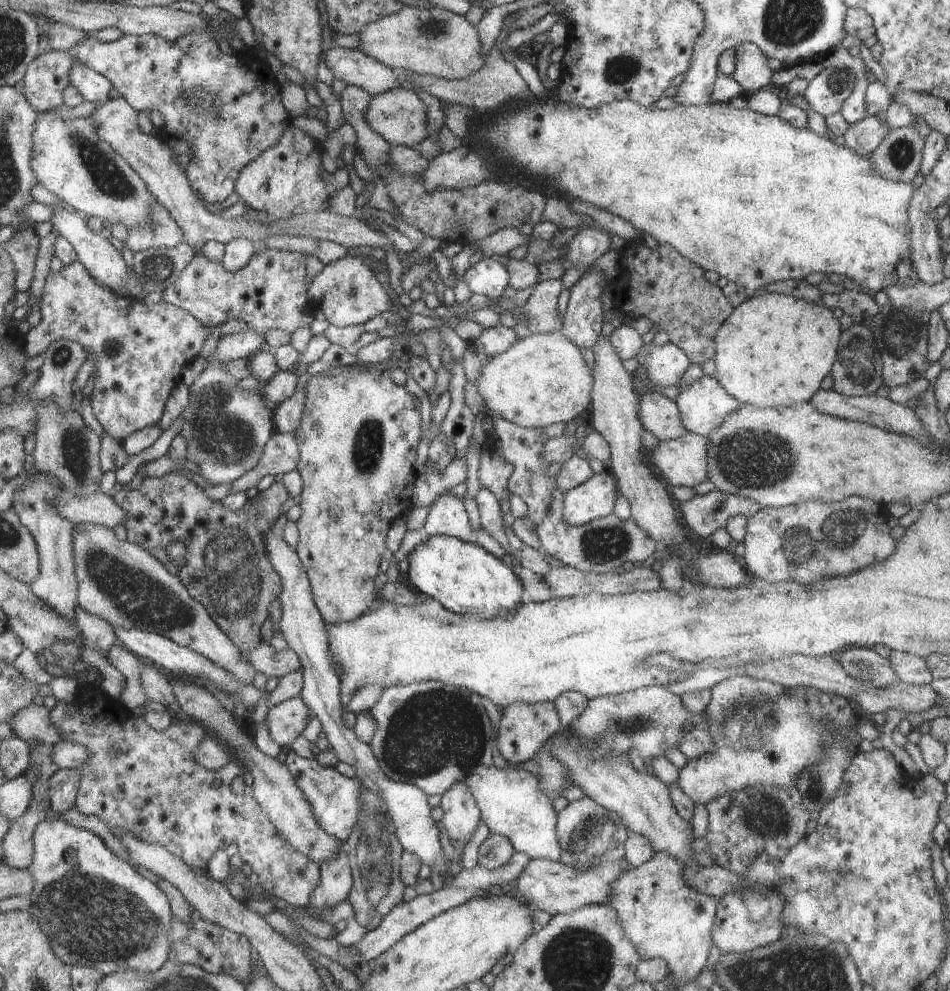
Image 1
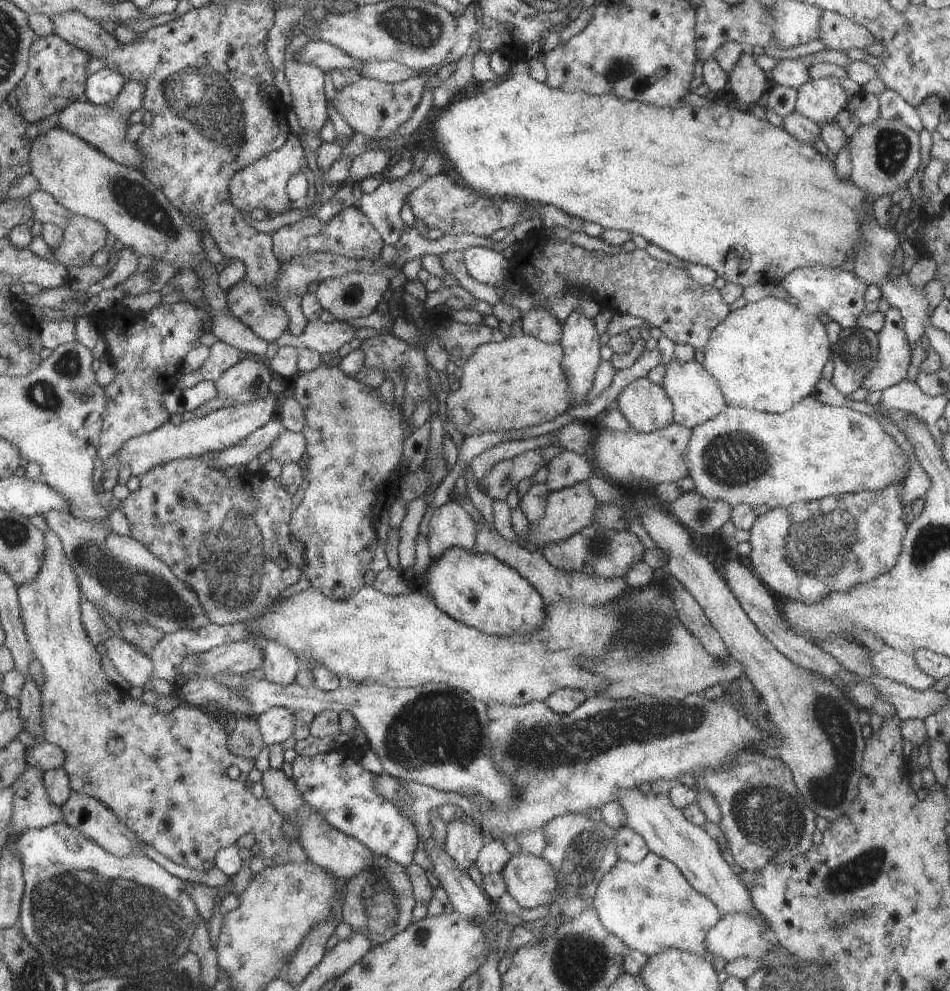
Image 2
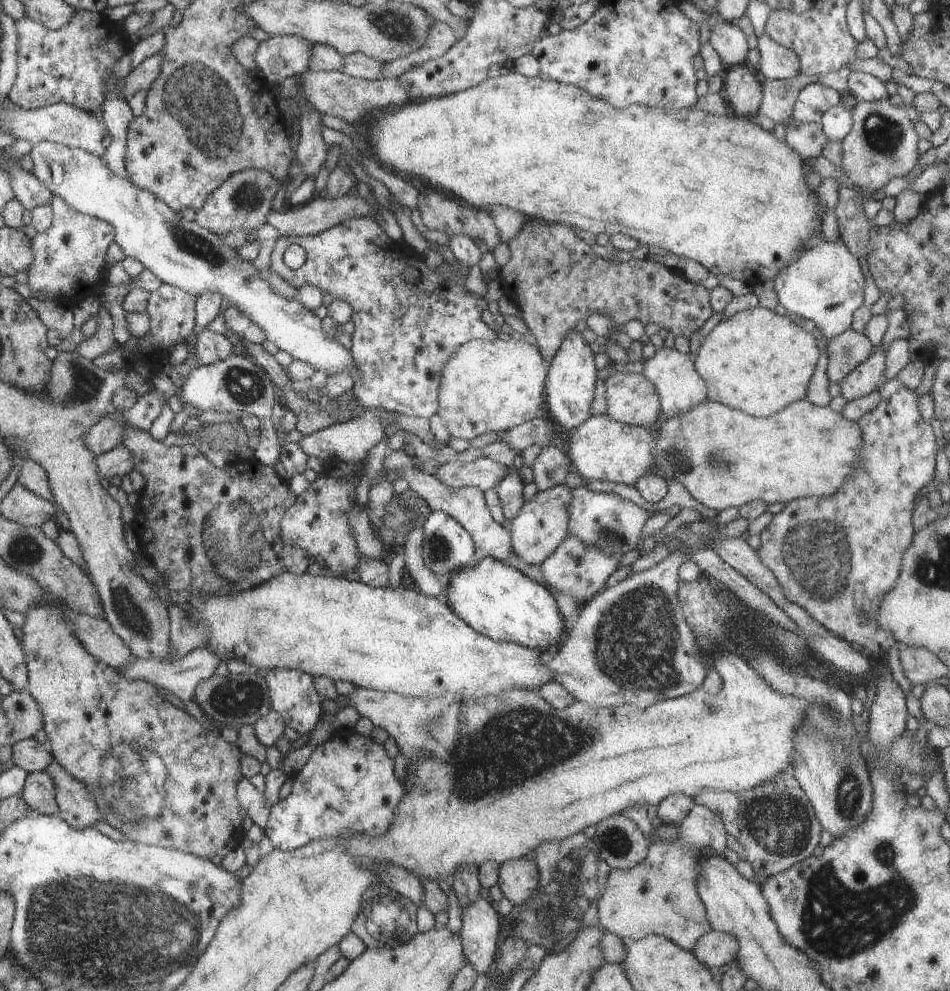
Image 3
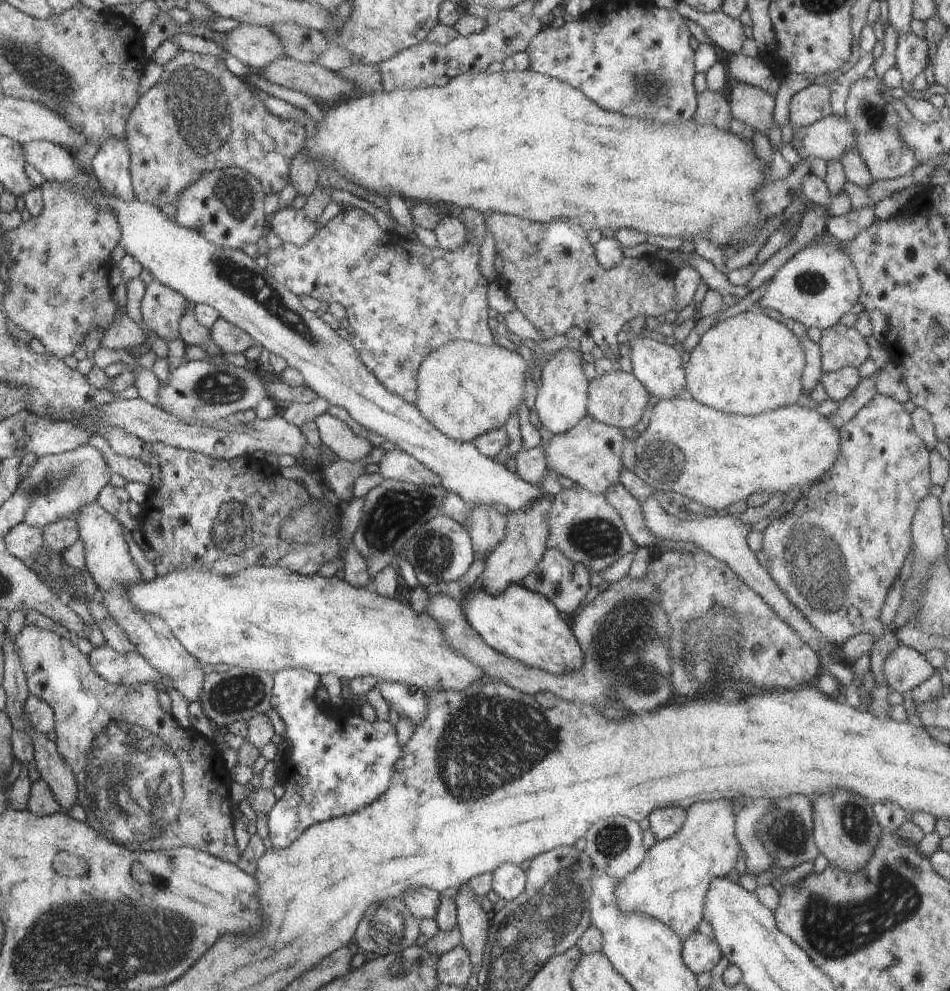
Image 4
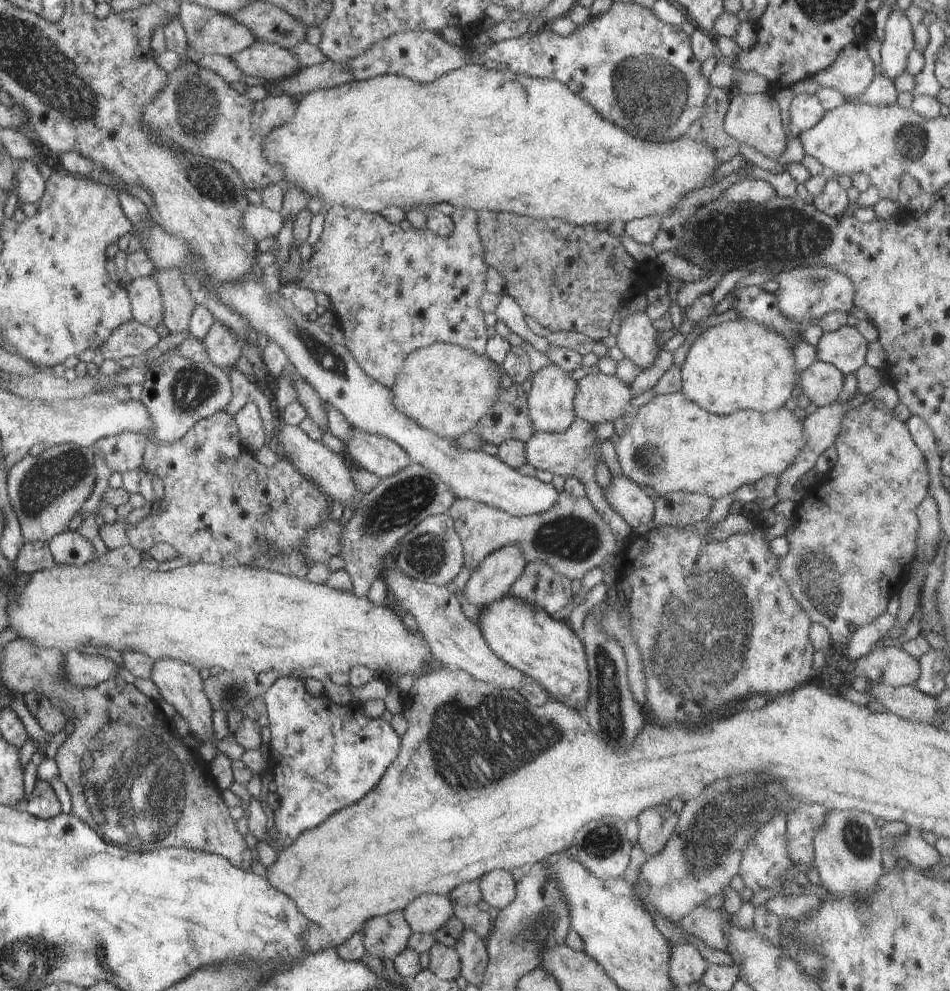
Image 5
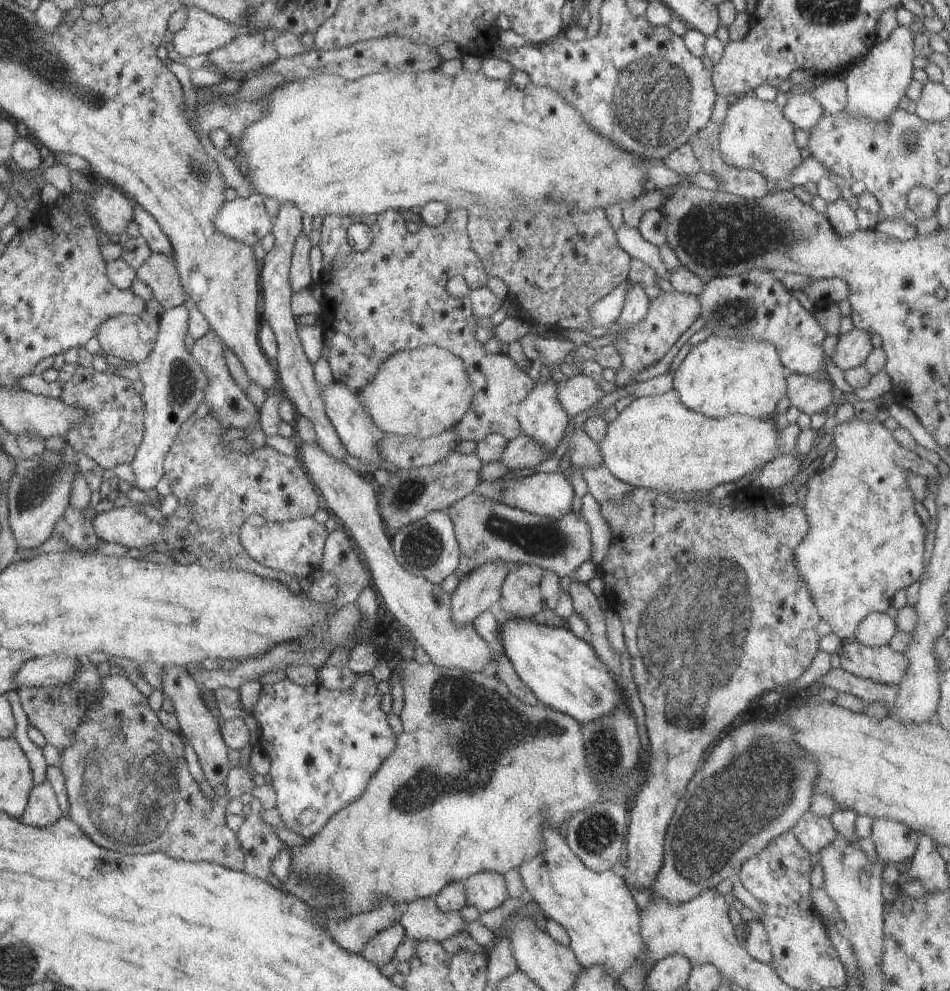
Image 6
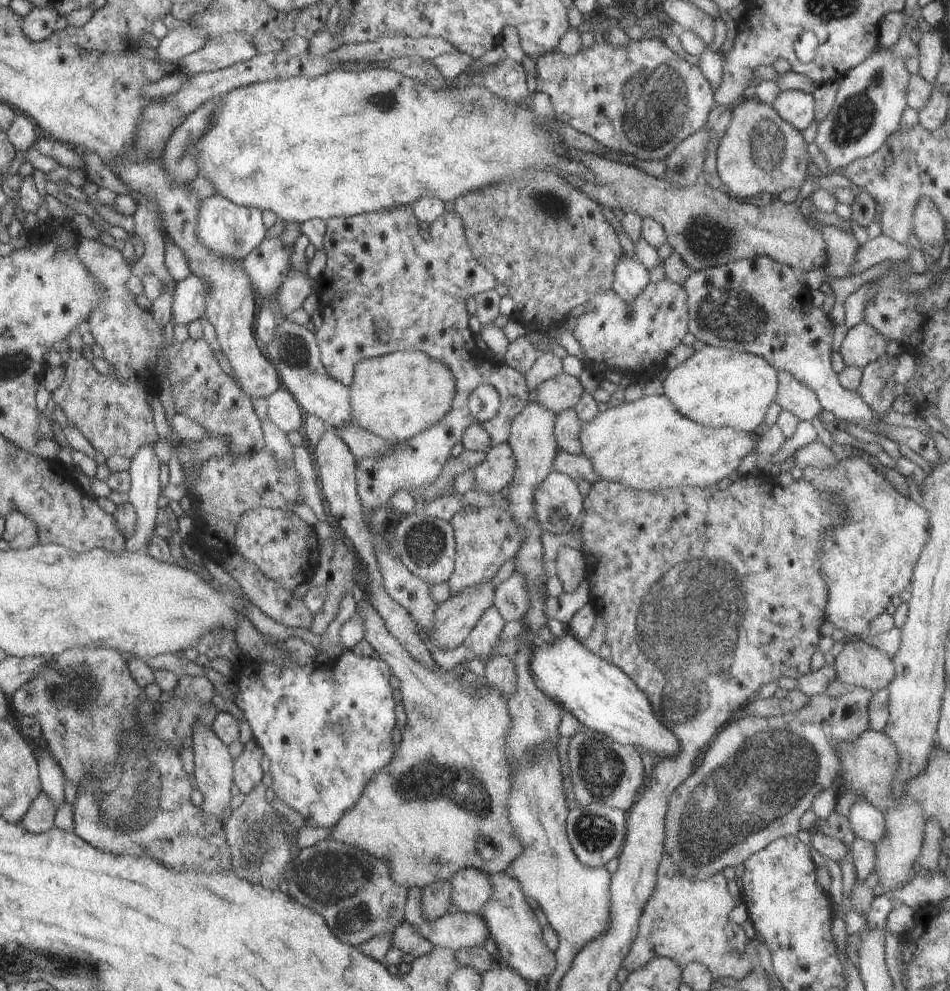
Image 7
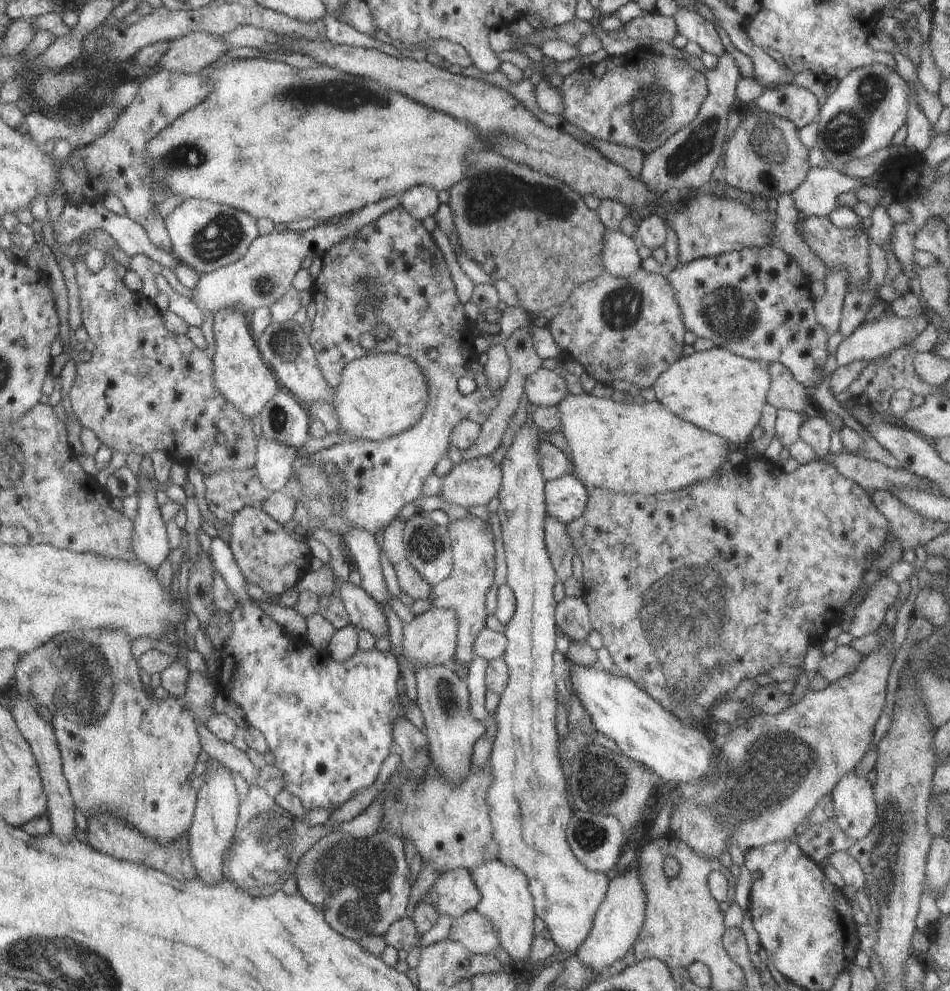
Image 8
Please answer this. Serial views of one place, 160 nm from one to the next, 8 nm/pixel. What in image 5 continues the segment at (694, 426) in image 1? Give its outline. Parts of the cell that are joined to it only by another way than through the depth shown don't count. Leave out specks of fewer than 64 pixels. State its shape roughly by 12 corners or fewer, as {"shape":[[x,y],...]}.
{"shape":[[647,313],[621,317],[616,346],[641,371],[658,358]]}

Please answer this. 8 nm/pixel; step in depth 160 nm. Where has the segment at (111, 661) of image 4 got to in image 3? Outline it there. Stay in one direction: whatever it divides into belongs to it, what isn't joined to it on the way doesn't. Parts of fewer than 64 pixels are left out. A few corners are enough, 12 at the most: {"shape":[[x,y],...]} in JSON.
{"shape":[[208,647],[176,662],[132,658],[118,672],[185,704],[224,660]]}

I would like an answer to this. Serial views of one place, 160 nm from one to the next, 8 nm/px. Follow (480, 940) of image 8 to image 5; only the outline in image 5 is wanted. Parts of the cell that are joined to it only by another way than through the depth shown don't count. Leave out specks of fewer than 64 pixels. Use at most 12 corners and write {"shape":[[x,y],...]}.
{"shape":[[428,893],[403,913],[414,933],[433,934],[454,915],[448,896]]}

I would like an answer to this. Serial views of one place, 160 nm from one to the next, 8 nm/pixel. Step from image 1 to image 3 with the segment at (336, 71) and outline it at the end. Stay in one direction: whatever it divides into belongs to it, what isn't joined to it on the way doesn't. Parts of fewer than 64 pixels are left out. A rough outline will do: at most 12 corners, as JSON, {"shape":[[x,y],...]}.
{"shape":[[296,35],[259,43],[257,70],[268,84],[309,70],[313,43]]}

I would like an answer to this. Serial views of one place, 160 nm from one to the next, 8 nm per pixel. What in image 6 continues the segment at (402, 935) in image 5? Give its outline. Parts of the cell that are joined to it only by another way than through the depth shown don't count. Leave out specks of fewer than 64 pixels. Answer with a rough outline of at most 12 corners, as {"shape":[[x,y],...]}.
{"shape":[[399,922],[375,934],[360,953],[380,968],[406,938]]}

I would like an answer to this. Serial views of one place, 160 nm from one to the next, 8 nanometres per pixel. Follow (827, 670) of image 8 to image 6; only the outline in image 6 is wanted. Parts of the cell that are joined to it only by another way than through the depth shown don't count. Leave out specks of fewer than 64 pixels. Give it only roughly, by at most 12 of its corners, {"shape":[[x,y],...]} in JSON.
{"shape":[[845,640],[840,668],[894,686],[906,657],[888,644]]}

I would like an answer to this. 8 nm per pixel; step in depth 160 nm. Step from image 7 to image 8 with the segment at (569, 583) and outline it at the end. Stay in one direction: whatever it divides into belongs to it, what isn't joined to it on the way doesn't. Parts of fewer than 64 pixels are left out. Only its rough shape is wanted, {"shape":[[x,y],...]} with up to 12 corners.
{"shape":[[546,517],[545,543],[559,582],[572,577],[567,528]]}

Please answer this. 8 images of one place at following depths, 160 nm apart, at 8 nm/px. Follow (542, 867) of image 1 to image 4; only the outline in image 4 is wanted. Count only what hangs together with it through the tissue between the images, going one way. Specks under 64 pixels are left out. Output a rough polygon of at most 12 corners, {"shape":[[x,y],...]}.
{"shape":[[502,863],[491,873],[493,891],[511,901],[524,892],[527,874]]}

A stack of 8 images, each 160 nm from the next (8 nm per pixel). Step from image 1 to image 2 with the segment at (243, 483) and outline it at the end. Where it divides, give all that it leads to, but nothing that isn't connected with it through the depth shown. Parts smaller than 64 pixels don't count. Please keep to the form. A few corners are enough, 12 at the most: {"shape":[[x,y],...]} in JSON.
{"shape":[[284,430],[265,455],[282,467],[306,454],[304,434]]}

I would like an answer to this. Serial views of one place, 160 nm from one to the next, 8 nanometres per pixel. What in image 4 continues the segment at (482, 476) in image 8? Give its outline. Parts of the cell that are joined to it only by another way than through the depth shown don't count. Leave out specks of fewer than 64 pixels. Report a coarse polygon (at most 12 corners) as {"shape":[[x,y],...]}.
{"shape":[[587,414],[554,435],[549,472],[604,495],[619,482],[622,429]]}

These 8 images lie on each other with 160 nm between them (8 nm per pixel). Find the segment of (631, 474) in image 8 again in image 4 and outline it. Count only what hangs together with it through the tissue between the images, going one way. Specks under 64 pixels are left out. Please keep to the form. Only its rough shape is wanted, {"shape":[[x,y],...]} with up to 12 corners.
{"shape":[[658,401],[633,471],[724,510],[813,485],[840,431],[794,403]]}

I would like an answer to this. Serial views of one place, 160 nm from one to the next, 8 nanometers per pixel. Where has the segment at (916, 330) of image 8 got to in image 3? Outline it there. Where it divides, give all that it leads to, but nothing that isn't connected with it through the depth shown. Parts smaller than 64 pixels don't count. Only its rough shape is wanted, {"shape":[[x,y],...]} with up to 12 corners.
{"shape":[[852,328],[829,339],[827,377],[841,383],[874,347]]}

